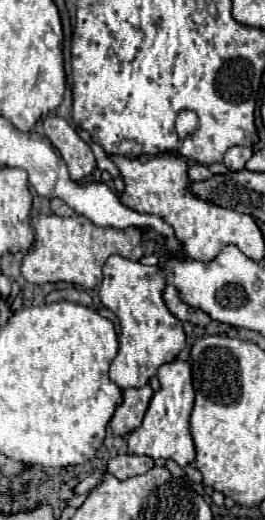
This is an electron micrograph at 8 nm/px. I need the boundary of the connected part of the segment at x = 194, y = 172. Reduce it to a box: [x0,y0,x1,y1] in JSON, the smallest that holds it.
[187,163,213,181]

